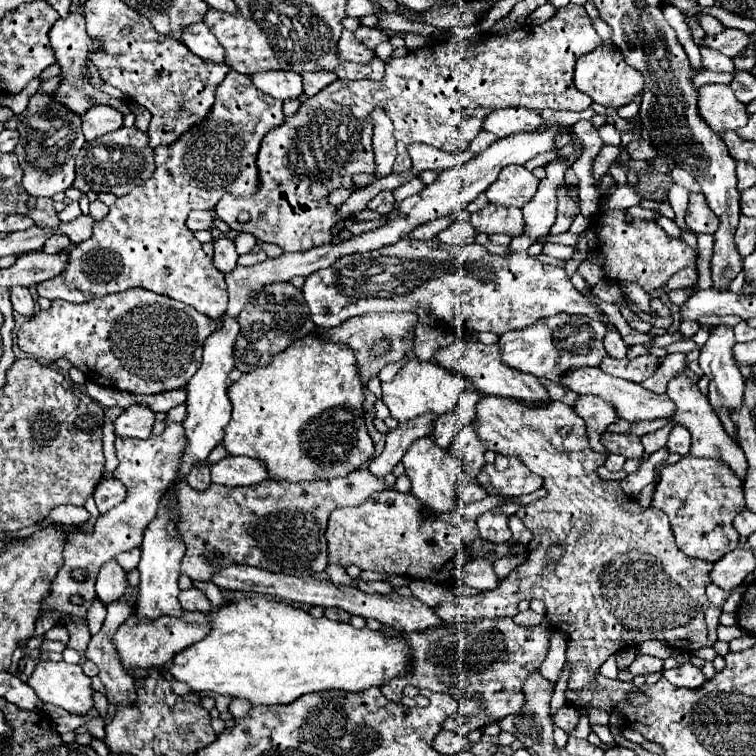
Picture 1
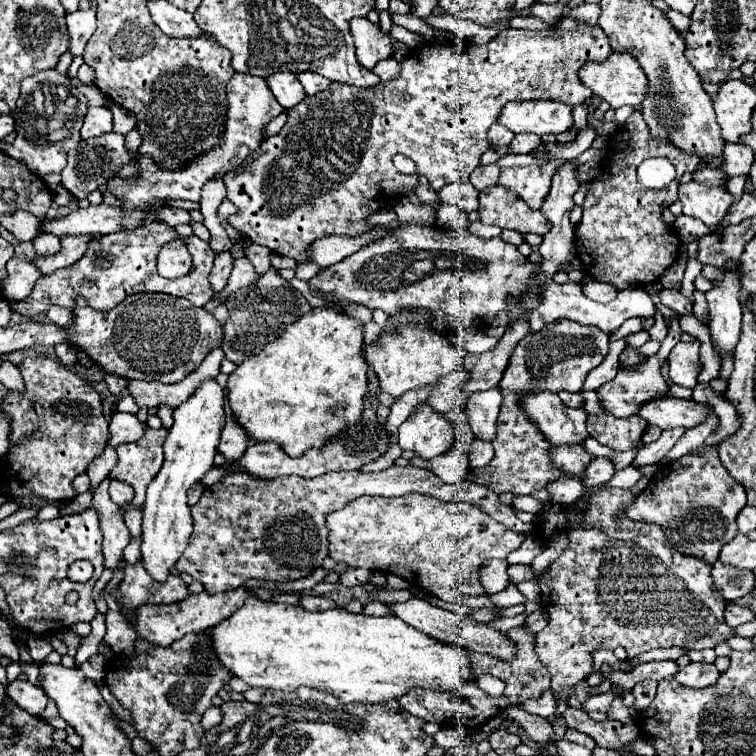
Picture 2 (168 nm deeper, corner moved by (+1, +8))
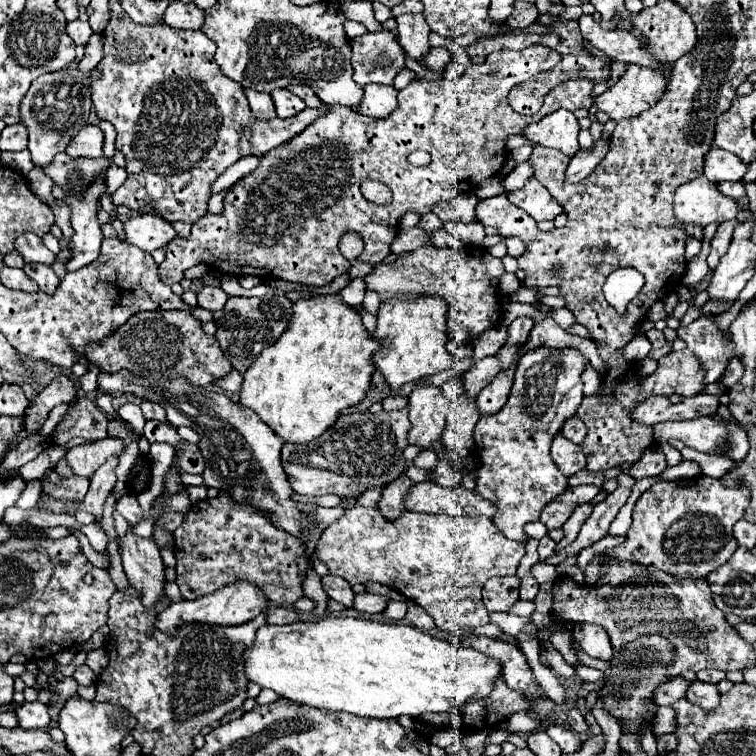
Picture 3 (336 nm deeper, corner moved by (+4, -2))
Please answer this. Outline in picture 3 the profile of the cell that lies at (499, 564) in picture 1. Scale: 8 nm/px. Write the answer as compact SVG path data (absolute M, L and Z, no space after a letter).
M537 562L533 568L531 568L531 574L535 576L537 584L551 584L557 580L557 570L555 566L547 566L545 562Z

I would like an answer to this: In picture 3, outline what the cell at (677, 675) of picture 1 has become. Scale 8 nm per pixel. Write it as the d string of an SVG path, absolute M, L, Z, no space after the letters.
M691 682L689 690L687 690L687 700L697 704L703 710L715 710L719 706L719 692L715 684L707 684L707 682Z

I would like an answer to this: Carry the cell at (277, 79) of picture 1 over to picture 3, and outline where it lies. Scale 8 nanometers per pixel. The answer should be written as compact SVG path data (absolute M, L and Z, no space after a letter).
M279 88L279 90L271 92L271 96L273 96L279 118L291 118L291 116L299 114L305 108L305 102L299 96L285 90L285 88Z

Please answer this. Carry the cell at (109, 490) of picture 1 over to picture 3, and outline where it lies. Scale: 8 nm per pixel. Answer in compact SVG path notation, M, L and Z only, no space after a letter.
M125 494L125 496L121 496L121 498L117 500L117 504L115 504L115 510L117 510L131 526L135 526L135 524L139 524L139 522L143 520L143 512L141 512L141 508L139 508L139 502L137 502L135 494Z

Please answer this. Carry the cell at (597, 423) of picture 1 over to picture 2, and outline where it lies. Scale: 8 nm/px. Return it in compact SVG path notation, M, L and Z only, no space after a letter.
M676 318L676 320L670 322L670 326L668 326L668 336L664 338L660 350L658 350L656 354L652 354L652 356L648 358L648 362L642 364L640 370L620 370L614 380L602 384L602 386L598 388L598 398L600 398L602 408L604 408L606 412L618 416L618 418L626 418L626 416L632 416L632 414L640 408L640 404L644 404L646 400L652 400L654 396L664 396L664 394L668 394L668 384L666 384L666 380L662 378L660 368L662 368L664 360L668 358L670 350L680 342L680 334L682 334L682 330L680 330L678 318Z

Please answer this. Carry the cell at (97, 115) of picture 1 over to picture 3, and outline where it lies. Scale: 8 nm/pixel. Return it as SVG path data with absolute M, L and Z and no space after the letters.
M83 126L79 134L67 144L65 152L71 158L101 158L103 156L103 132L99 126Z

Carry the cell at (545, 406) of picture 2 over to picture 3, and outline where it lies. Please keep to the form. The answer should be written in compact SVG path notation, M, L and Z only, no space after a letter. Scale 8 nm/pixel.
M563 434L555 436L555 442L551 446L551 458L557 464L557 468L563 472L565 478L575 476L577 472L585 470L585 466L587 466L581 446L563 438Z

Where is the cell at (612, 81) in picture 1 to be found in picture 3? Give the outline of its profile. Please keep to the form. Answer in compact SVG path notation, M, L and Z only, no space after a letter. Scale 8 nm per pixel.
M629 64L629 70L621 80L605 90L595 106L605 112L611 120L635 118L659 102L663 90L667 88L667 78L661 70L651 70L639 64Z

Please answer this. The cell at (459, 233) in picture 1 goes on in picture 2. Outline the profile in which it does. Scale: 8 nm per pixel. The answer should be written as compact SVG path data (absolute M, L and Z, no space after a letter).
M472 222L468 226L468 232L470 234L476 234L476 236L500 236L500 228L498 226L486 226L482 222Z

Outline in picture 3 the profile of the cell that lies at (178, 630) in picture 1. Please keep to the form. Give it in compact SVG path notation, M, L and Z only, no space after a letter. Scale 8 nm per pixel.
M231 582L219 590L215 590L213 594L207 594L203 598L197 600L181 600L171 604L167 610L163 610L157 618L157 628L169 634L175 634L177 626L181 626L183 622L207 622L207 624L223 624L223 626L231 626L231 624L243 624L255 616L259 616L265 608L269 606L267 596L263 594L263 590L251 582Z

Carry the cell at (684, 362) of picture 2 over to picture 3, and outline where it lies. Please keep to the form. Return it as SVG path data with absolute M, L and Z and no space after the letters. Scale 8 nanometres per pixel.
M701 316L689 326L681 326L677 336L689 346L689 350L703 362L707 370L707 384L717 382L731 358L739 358L731 336L725 336L715 324L715 316Z

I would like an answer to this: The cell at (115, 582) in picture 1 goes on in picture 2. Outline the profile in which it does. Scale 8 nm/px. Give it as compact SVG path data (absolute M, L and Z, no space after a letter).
M104 480L92 498L92 506L102 512L102 534L104 534L104 542L102 542L102 552L104 552L104 568L116 572L118 564L124 560L122 556L122 548L130 542L130 534L128 528L124 524L122 512L118 508L118 504L114 504L108 496L108 480Z

